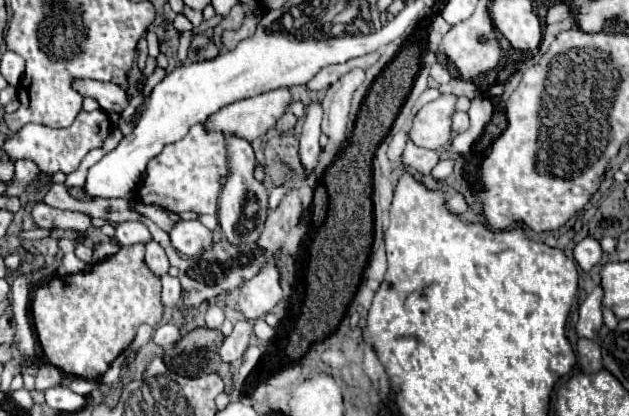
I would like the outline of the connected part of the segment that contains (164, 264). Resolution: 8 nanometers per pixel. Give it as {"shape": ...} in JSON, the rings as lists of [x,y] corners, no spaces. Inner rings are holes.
{"shape":[[[154,239],[146,243],[146,265],[148,265],[158,277],[160,277],[162,273],[166,273],[168,267],[170,267],[170,265],[168,265],[168,257],[166,257],[162,245],[156,243]]]}

